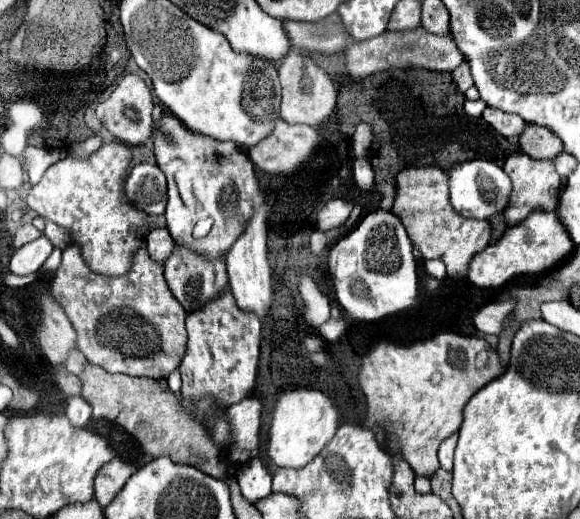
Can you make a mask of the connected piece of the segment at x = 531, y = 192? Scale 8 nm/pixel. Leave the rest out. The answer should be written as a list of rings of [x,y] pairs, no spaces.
[[[513,153],[505,165],[503,171],[511,177],[513,181],[513,193],[511,193],[511,201],[509,207],[505,209],[505,219],[507,225],[515,225],[519,221],[523,221],[531,211],[535,209],[545,209],[545,211],[553,211],[559,203],[559,195],[561,195],[561,177],[555,171],[551,161],[535,161],[525,153]]]

